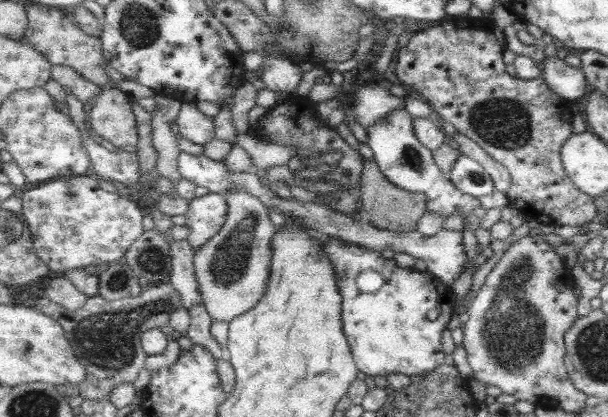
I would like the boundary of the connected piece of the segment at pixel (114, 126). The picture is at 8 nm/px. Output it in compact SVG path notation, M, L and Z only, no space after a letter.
M115 85L106 86L89 113L89 127L116 147L138 152L138 121L131 96Z

